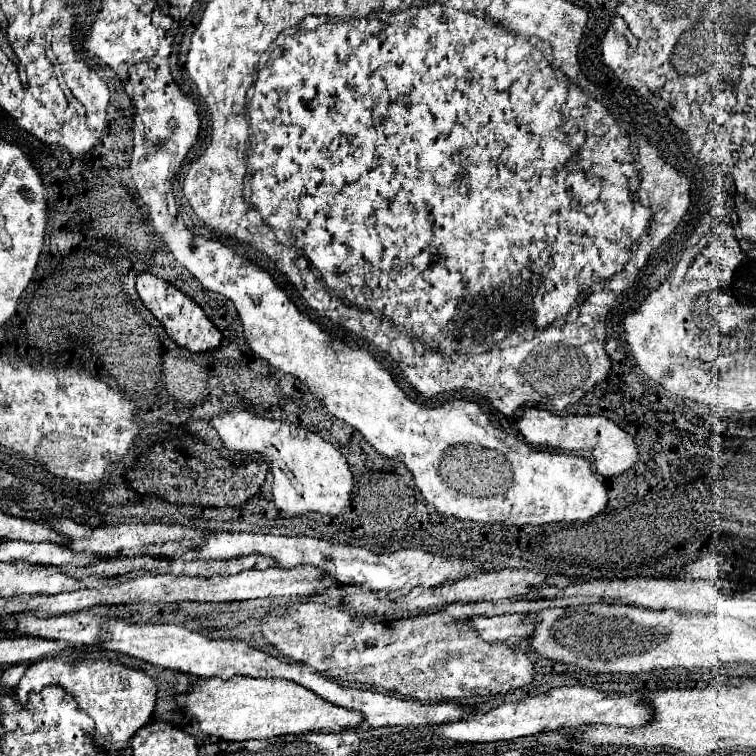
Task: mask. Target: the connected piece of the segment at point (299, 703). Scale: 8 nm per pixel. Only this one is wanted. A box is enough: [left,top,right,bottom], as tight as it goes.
[182,676,362,740]

